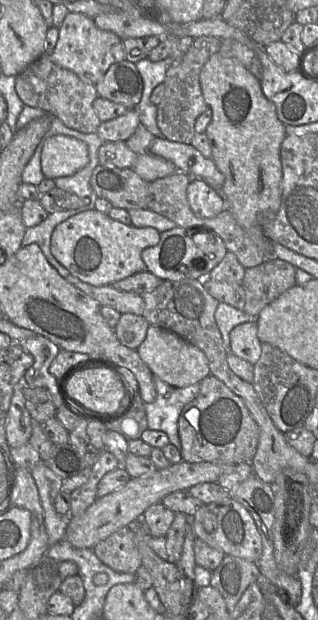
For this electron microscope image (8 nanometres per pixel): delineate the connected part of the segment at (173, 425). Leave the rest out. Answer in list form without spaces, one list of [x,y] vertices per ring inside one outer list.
[[[154,374],[153,381],[157,392],[156,399],[144,404],[148,429],[164,431],[170,443],[180,450],[179,415],[184,406],[197,396],[199,383],[180,388],[169,385]]]

